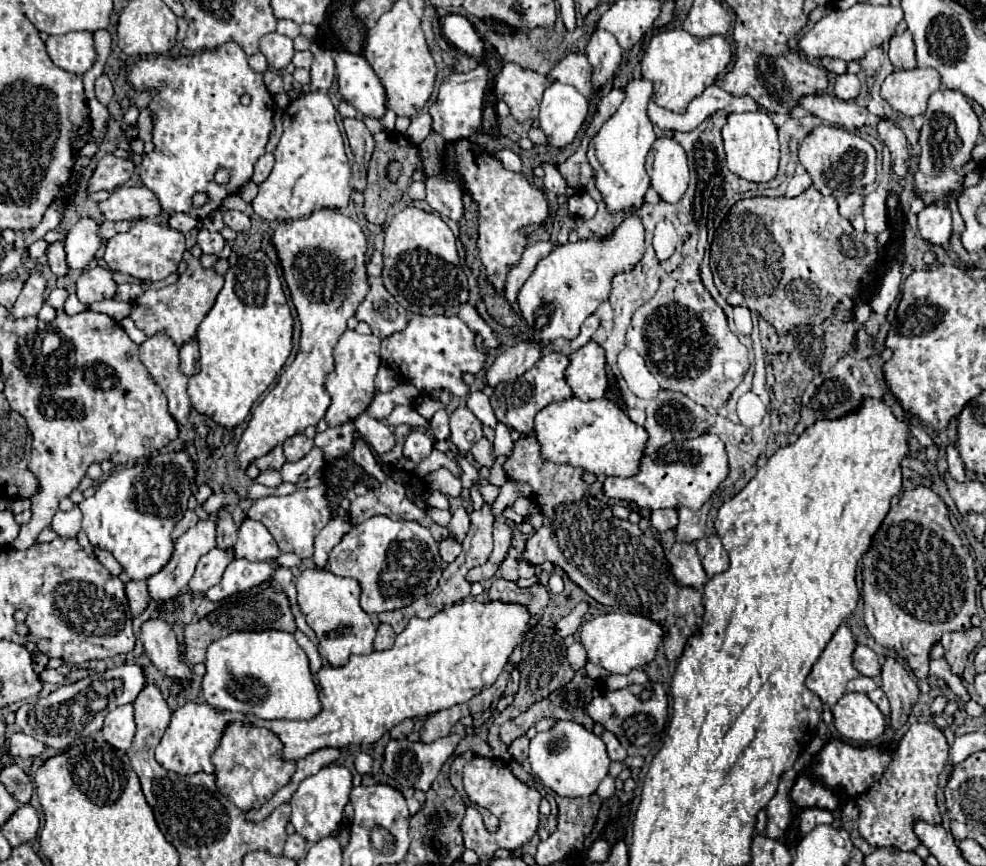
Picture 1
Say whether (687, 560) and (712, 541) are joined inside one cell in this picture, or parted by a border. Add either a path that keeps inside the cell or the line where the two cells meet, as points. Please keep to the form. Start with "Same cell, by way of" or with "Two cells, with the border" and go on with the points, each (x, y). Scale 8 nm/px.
Two cells, with the border (693, 543), (701, 559), (701, 564), (710, 579)

